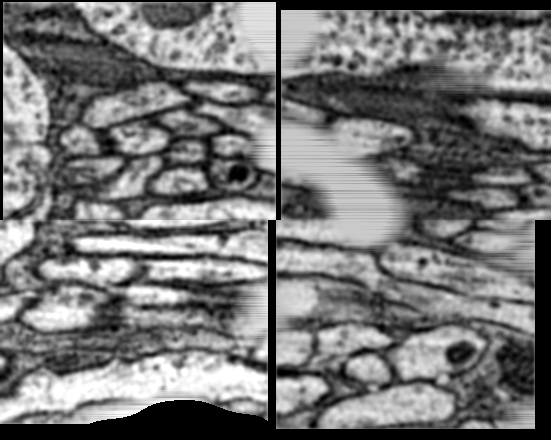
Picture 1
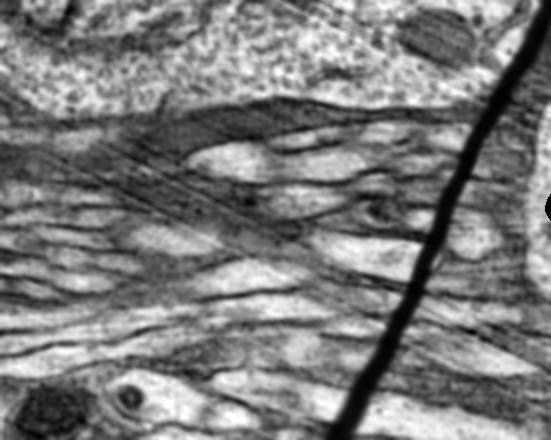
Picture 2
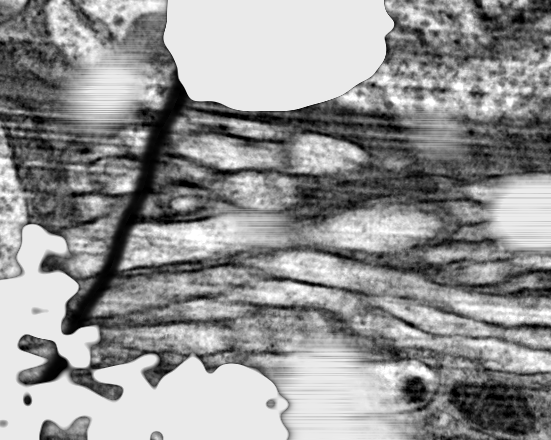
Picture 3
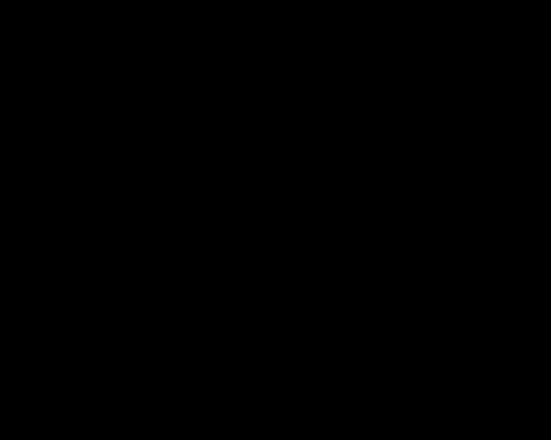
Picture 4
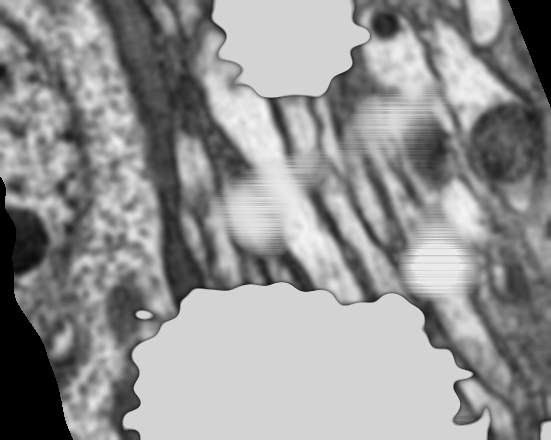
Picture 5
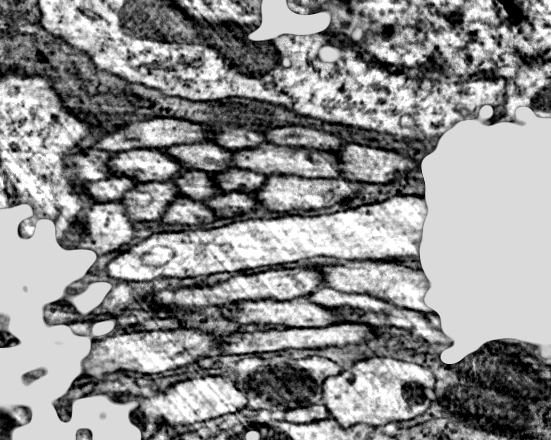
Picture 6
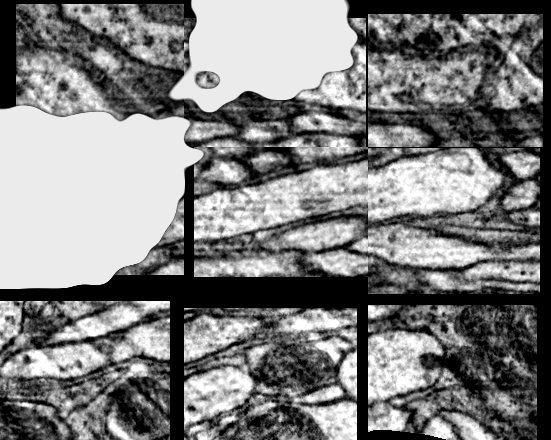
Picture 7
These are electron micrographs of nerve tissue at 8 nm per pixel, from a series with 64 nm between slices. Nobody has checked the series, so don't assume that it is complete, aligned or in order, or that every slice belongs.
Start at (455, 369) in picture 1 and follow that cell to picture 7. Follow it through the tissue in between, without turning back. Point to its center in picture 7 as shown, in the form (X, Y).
(388, 365)

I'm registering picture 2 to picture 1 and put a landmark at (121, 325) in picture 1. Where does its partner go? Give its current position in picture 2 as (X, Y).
(448, 368)

